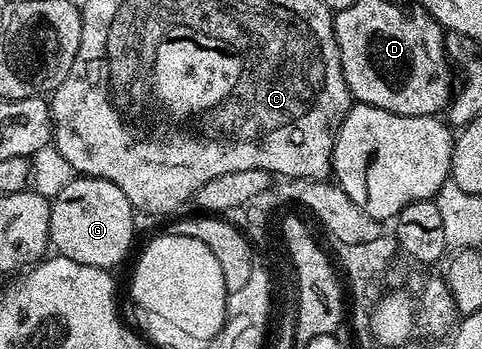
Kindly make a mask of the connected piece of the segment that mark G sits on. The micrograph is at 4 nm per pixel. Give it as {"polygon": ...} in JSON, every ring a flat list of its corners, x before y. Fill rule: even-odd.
{"polygon":[[78,175,52,197,49,206,49,243,58,256,66,256,87,266,113,270,133,244,133,216,133,203,127,194,123,194,123,190,119,190,119,186,115,186,115,182,107,182,98,176]]}

